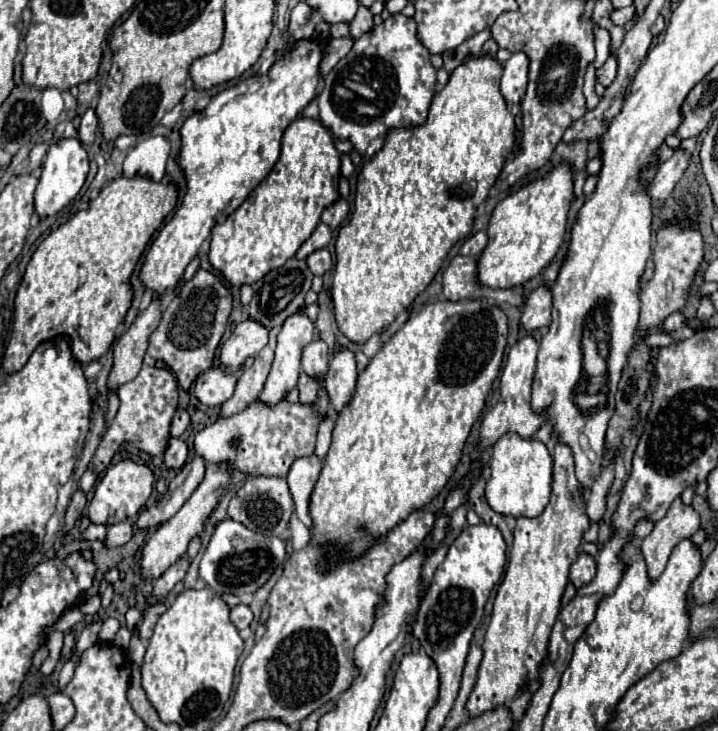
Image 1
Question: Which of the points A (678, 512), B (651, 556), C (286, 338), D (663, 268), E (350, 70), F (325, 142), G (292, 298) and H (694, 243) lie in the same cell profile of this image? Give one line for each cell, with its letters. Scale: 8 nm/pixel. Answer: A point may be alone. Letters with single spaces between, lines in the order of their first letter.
A B
C
D H
E
F
G

